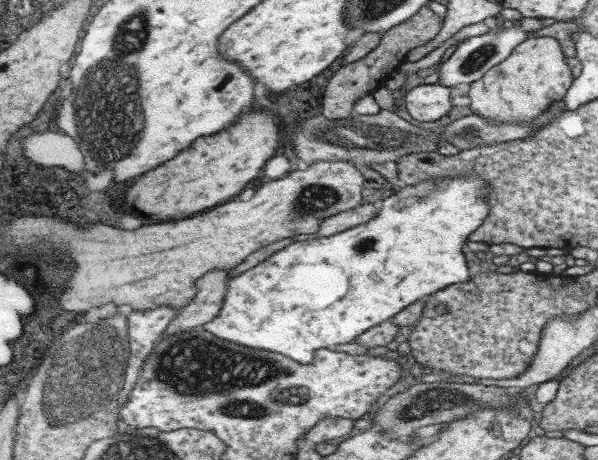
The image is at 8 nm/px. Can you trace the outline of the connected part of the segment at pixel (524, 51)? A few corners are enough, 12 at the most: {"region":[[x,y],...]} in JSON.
{"region":[[527,37],[469,83],[473,115],[527,124],[572,78],[555,38]]}

